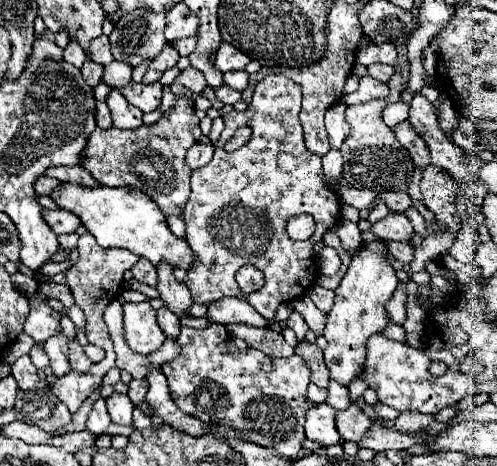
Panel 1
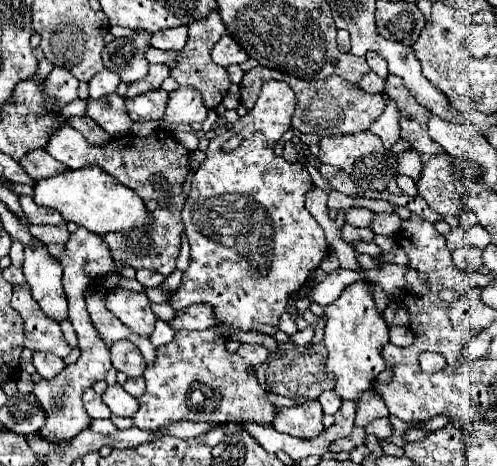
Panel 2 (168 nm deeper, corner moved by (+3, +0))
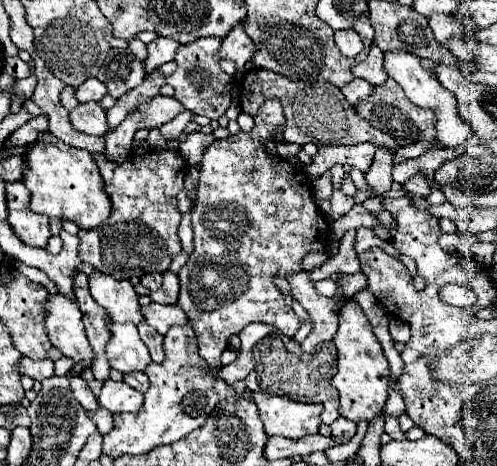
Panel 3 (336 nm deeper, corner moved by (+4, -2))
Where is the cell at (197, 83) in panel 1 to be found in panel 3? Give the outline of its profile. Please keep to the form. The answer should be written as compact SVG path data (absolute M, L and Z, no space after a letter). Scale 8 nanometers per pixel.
M185 110L185 112L181 112L175 120L171 120L171 122L167 122L167 124L163 124L159 130L161 130L161 134L163 134L163 138L165 140L179 140L179 136L181 136L181 132L185 130L185 126L191 122L191 118L193 118L193 112L189 112L189 110Z

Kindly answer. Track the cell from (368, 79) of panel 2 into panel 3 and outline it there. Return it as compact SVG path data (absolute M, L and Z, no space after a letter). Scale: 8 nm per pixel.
M353 78L347 86L343 86L341 88L341 92L343 92L343 96L347 98L347 102L349 104L357 104L359 100L363 100L363 98L367 98L369 94L371 94L371 90L373 90L373 86L369 84L369 82L363 82L361 78Z

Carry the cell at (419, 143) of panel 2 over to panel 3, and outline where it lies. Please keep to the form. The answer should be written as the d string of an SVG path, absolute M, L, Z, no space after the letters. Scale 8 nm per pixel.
M387 78L383 84L375 86L371 92L371 98L365 98L363 102L359 102L359 106L355 106L357 114L367 120L371 126L375 126L377 130L393 136L393 140L399 146L409 146L421 140L435 140L435 114L431 110L423 110L413 106L407 96L403 94L401 86L397 82L393 82L391 78Z

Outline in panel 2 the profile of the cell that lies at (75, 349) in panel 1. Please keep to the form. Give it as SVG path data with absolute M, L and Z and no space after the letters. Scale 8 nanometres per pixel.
M28 284L16 286L12 294L12 308L24 318L24 346L30 350L46 350L60 358L66 358L72 348L66 344L60 324L40 312L36 300L32 300Z

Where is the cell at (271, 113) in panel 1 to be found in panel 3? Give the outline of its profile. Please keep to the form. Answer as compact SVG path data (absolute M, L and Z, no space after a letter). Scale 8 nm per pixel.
M269 100L255 116L253 132L239 132L225 140L215 140L201 162L197 204L221 212L193 212L195 248L179 272L181 292L177 306L187 314L197 338L199 354L211 368L221 366L221 354L227 348L229 338L239 334L251 322L271 324L285 336L293 338L301 322L297 314L287 308L279 288L273 284L273 276L287 278L299 272L301 260L307 252L325 252L331 242L327 218L321 218L321 212L311 200L311 184L307 176L295 178L295 166L265 152L265 142L275 138L275 130L283 122L283 106L279 100Z

